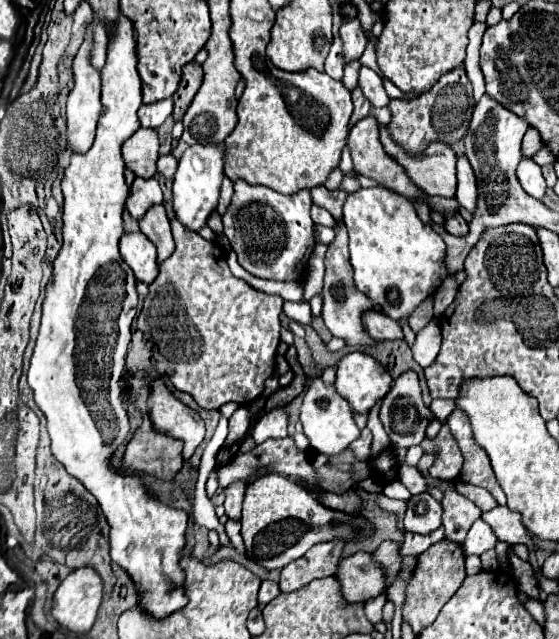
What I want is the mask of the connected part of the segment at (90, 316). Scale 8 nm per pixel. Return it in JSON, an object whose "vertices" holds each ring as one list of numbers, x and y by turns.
{"vertices":[[126,16,118,18,116,32,108,44,108,60,102,68,102,96,106,112,98,120,98,130,94,144,84,154,72,154,70,166,62,178,62,218,64,218,64,244,60,254,54,260,52,282,46,286,46,298,42,304,42,324,40,334,34,346,34,354,28,368,28,386,34,392,36,406,46,416,46,428,50,434,50,450,54,458,80,482,86,490,98,500,108,524,110,524,110,558,122,566,134,582,138,592,138,606,148,616,162,620,186,606,188,598,184,594,184,572,180,568,182,550,186,546,186,526,188,512,166,506,154,498,146,488,142,478,124,476,112,468,110,460,116,448,130,434,128,414,122,406,122,372,126,350,130,344,130,326,136,316,136,278,130,266,122,260,118,252,120,236,124,234,122,212,128,198,128,186,124,182,124,160,120,146,130,138,138,128,138,108,142,106,140,76,136,72,136,46,134,46,134,28]]}

